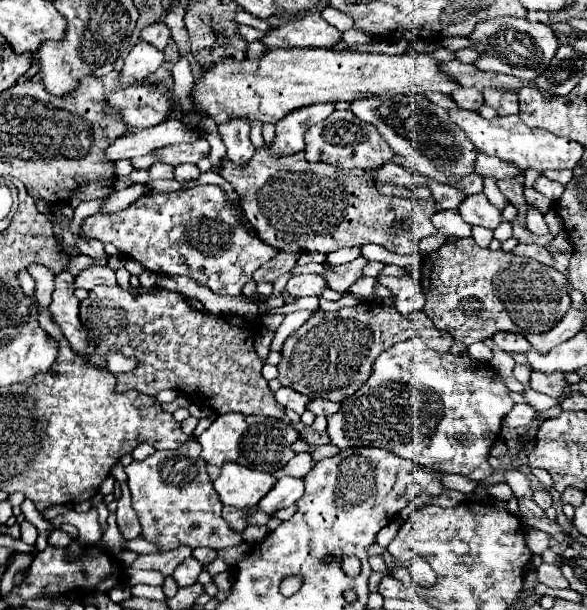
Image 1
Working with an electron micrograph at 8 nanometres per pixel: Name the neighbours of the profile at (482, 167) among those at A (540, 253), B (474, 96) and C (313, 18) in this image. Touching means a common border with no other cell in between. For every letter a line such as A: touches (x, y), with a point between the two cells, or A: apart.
A: apart
B: apart
C: apart

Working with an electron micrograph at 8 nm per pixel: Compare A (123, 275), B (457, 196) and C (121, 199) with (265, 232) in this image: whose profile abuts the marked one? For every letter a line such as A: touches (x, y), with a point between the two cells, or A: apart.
A: apart
B: touches (434, 204)
C: apart

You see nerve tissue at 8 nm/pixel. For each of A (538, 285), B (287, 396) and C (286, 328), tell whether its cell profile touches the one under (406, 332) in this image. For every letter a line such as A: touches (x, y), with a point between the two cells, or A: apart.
A: touches (435, 325)
B: touches (297, 391)
C: touches (295, 330)

